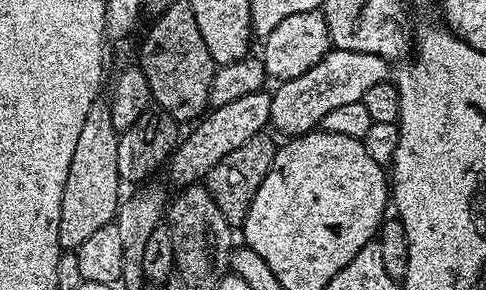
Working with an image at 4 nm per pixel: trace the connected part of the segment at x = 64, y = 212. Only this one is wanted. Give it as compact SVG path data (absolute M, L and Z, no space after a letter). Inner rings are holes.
M98 100L90 104L90 112L86 112L86 121L82 124L82 132L78 136L78 144L74 147L74 157L70 159L70 172L66 172L66 188L62 188L62 208L58 216L58 240L61 251L75 251L98 228L109 225L115 219L117 209L122 201L122 183L118 172L118 131L110 120L107 101Z

